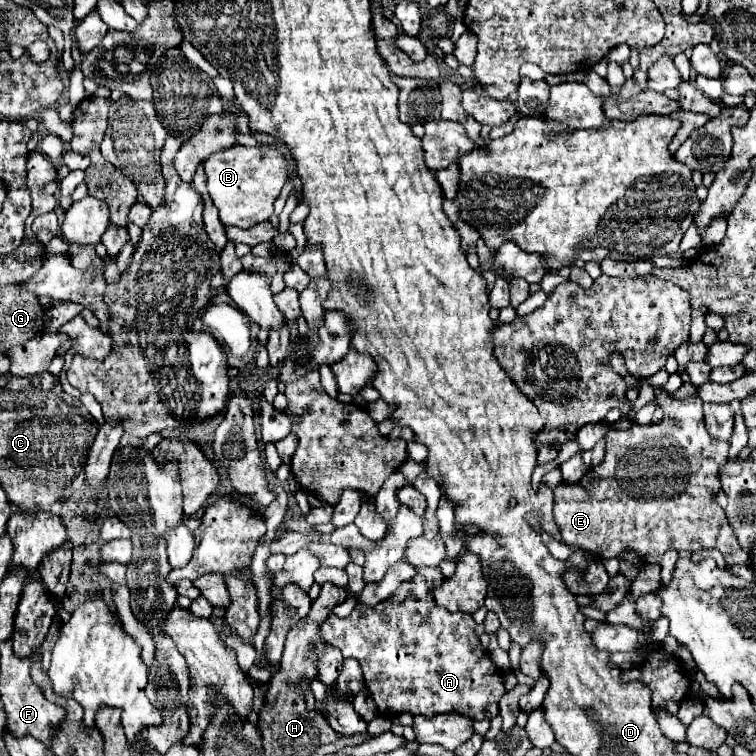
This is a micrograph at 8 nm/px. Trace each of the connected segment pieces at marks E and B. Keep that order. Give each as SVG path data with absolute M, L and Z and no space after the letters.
M660 386L653 387L657 404L663 408L662 421L652 425L634 423L628 431L610 429L606 435L604 461L590 469L578 483L560 483L554 489L554 517L560 525L562 539L600 559L620 557L624 551L634 551L642 563L660 563L668 549L702 551L706 547L716 547L724 555L728 567L748 565L748 553L740 549L724 509L714 501L722 487L720 467L728 461L730 443L708 437L700 399L672 401L672 397Z
M236 145L224 153L214 153L204 161L206 185L214 205L220 211L220 221L230 227L250 229L272 215L272 203L278 199L286 183L286 161L282 149L276 147L242 147Z

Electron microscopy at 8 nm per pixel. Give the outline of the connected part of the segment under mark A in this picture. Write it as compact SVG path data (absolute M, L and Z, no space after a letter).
M418 569L410 581L398 585L398 589L374 607L358 605L354 611L340 619L330 615L320 627L320 635L326 643L338 647L344 657L360 661L366 687L378 705L382 715L410 713L410 715L442 715L458 713L468 719L494 719L498 715L498 703L504 697L502 671L490 661L488 651L480 645L476 635L476 623L472 617L460 617L460 613L448 613L434 601L432 591L442 583L438 569Z

